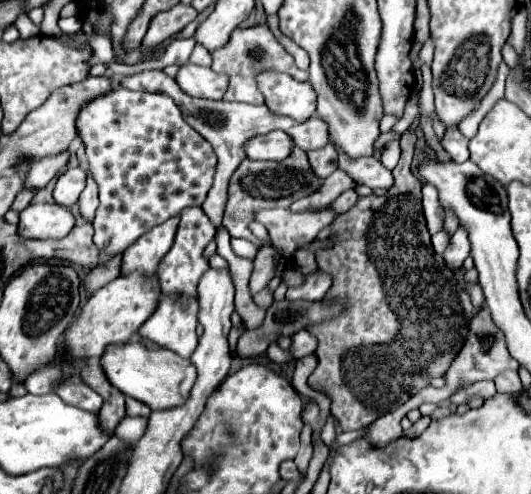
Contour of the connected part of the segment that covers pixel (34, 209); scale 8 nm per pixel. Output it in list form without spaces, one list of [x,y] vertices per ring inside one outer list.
[[[32,203],[20,213],[18,233],[26,239],[62,239],[76,225],[76,215],[70,207]]]

